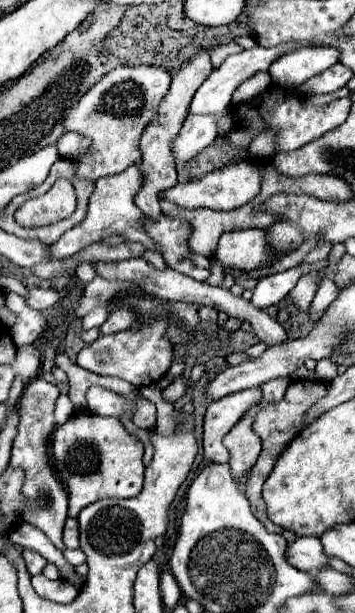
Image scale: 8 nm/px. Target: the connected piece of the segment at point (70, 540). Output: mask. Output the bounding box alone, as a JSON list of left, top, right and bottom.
[63,517,79,549]

